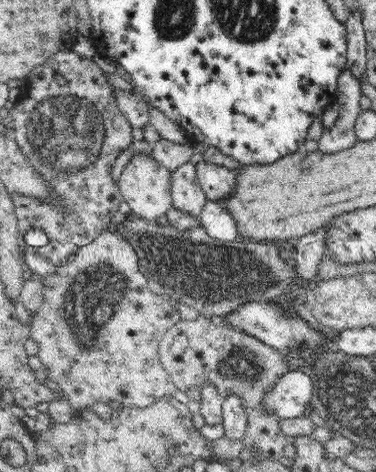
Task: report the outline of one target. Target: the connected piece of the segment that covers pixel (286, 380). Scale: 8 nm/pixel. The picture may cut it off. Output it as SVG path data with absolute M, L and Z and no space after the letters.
M302 367L282 375L262 399L268 411L279 418L292 419L309 414L313 392L313 376Z

